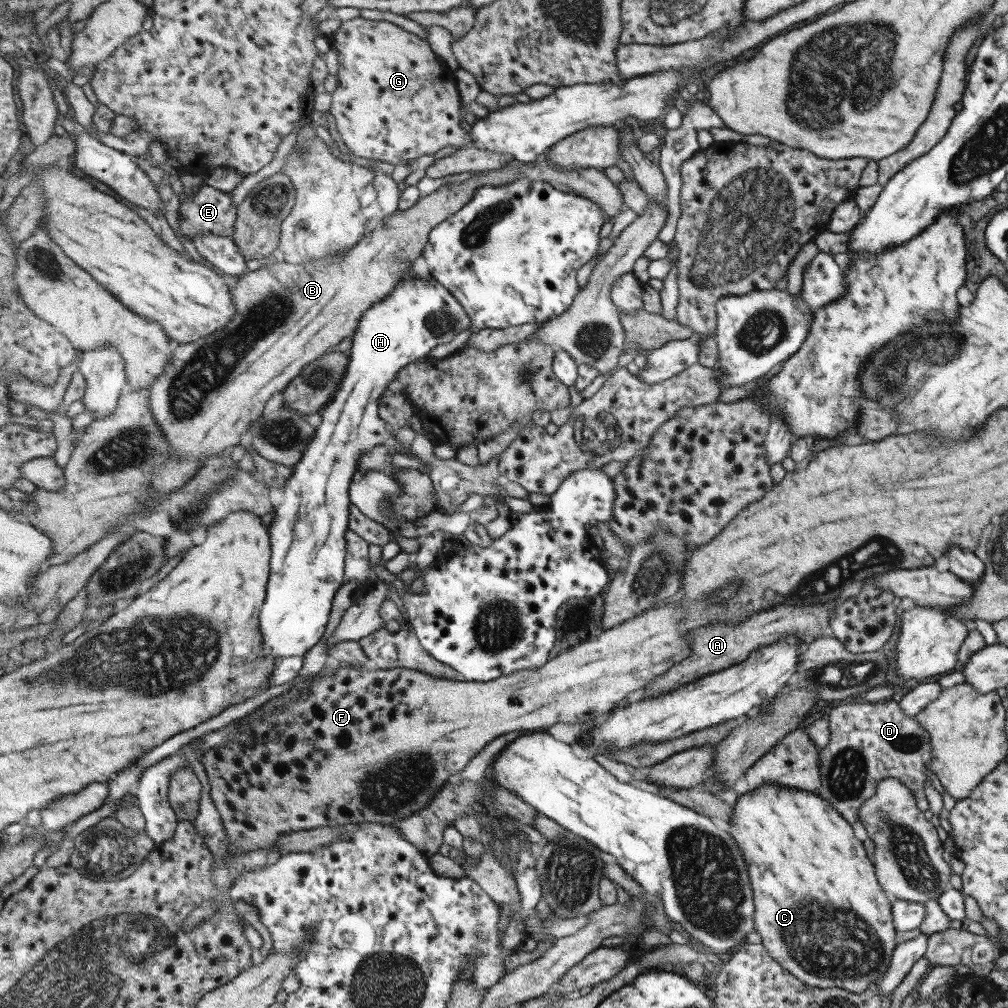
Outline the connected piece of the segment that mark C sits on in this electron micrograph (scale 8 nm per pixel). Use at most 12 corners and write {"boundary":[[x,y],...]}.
{"boundary":[[755,788],[724,825],[783,970],[858,993],[892,899],[813,791]]}

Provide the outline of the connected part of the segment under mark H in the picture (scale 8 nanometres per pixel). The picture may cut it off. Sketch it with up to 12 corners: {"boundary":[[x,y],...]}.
{"boundary":[[431,280],[362,318],[350,368],[270,523],[262,654],[327,632],[350,486],[407,365],[472,318]]}

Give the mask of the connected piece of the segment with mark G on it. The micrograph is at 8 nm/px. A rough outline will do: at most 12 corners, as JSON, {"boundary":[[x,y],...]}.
{"boundary":[[355,17],[329,111],[355,156],[475,147],[429,40]]}

